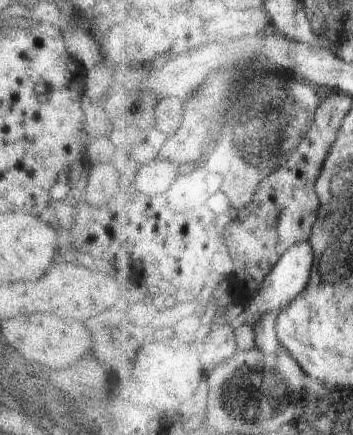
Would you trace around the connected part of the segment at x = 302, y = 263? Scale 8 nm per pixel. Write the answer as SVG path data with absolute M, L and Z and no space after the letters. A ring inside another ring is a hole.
M311 242L307 244L295 245L292 249L287 251L281 258L281 260L275 266L273 274L265 280L261 292L257 294L255 302L251 304L249 312L247 312L247 318L251 324L257 324L261 320L263 314L271 312L271 310L277 310L277 308L285 308L289 306L295 298L308 289L309 283L312 280L313 267L315 262L315 250Z

